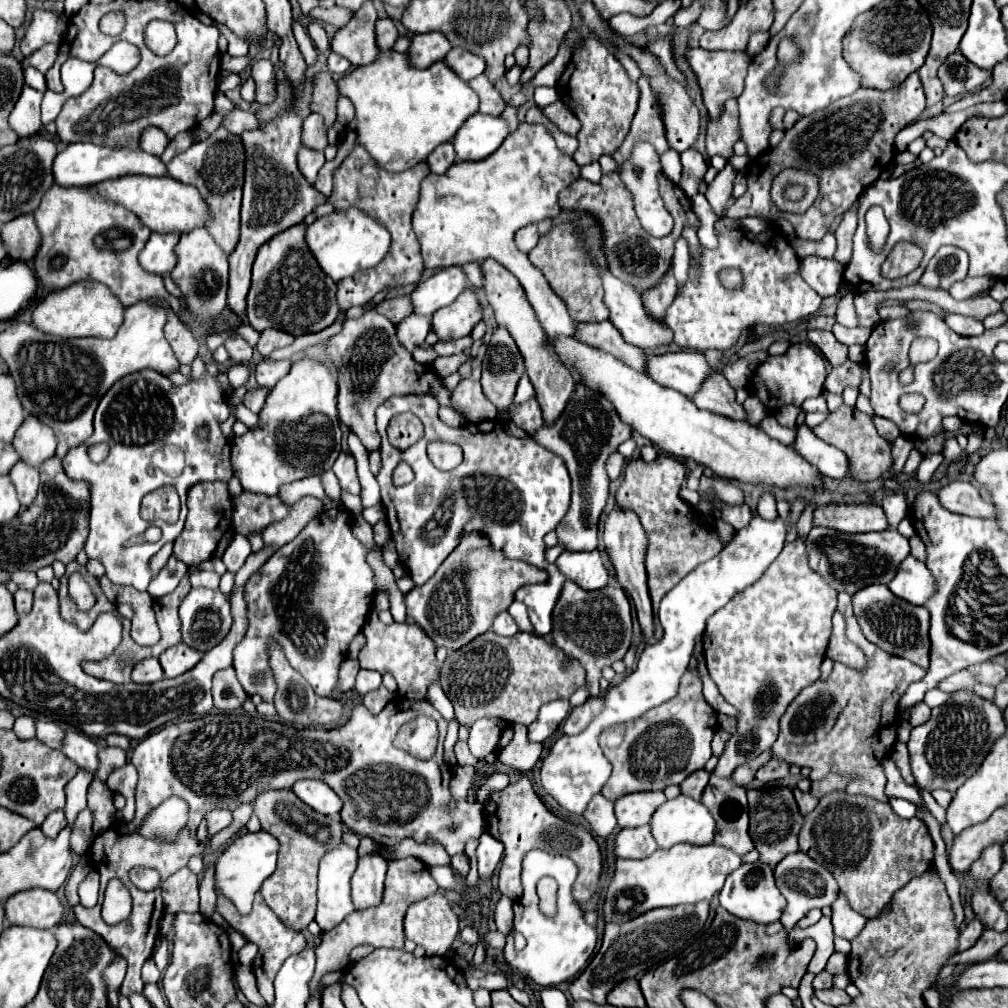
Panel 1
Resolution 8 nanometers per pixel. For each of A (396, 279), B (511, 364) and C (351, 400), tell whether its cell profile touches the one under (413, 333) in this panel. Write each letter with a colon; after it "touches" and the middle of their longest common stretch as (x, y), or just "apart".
A: apart
B: apart
C: touches (400, 340)

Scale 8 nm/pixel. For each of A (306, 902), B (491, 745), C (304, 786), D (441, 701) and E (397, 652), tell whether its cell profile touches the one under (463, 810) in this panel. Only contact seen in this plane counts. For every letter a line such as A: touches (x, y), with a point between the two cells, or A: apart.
A: touches (270, 789)
B: apart
C: touches (324, 783)
D: touches (436, 709)
E: touches (409, 697)

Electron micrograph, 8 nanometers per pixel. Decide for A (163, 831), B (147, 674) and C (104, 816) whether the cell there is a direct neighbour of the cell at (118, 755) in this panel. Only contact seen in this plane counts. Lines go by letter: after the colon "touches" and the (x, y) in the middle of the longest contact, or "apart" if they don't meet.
A: apart
B: apart
C: touches (99, 779)

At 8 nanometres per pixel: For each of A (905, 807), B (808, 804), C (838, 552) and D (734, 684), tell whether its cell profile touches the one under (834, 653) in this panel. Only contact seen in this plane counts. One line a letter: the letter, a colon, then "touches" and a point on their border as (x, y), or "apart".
A: apart
B: apart
C: apart
D: touches (832, 631)

